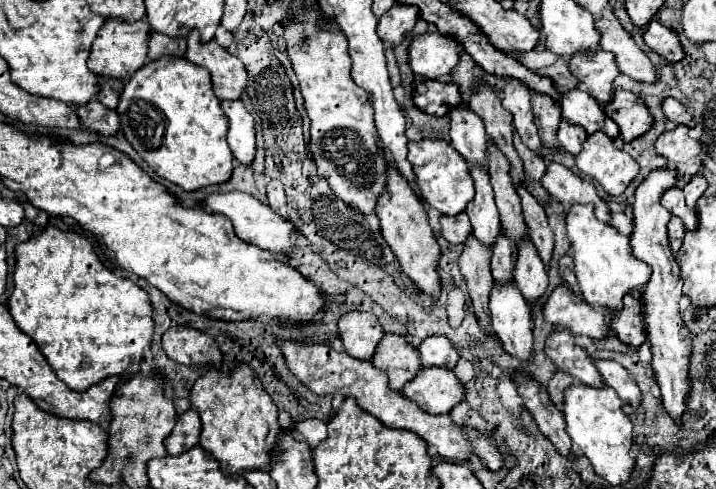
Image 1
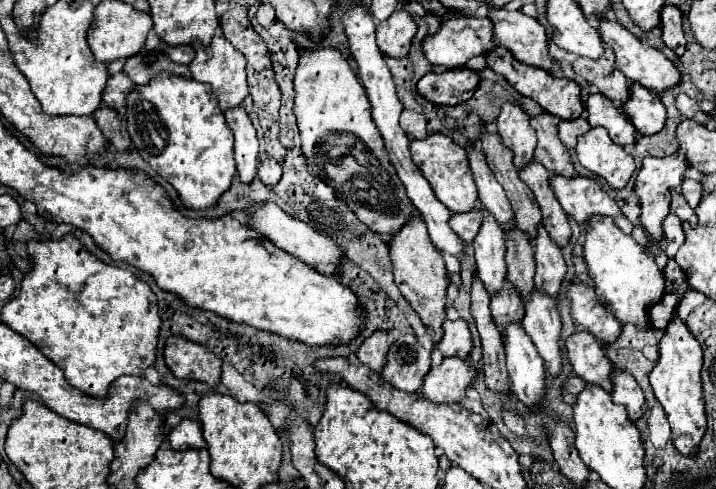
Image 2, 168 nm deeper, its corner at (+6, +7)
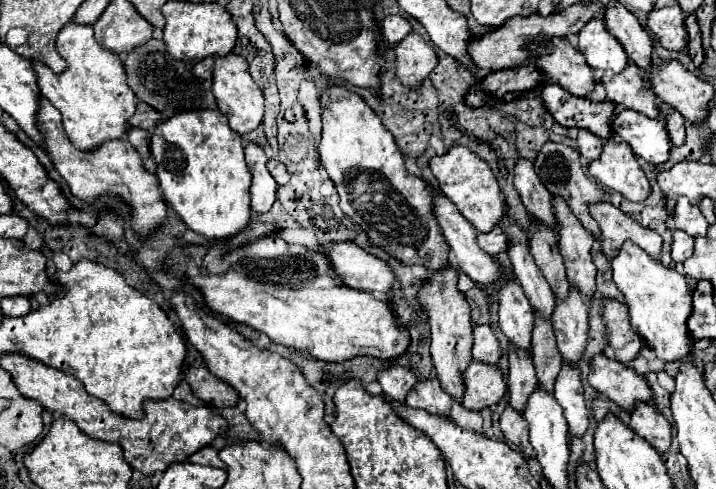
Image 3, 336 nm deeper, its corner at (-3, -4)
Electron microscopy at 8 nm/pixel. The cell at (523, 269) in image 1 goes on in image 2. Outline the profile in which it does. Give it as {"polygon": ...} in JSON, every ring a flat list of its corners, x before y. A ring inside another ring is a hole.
{"polygon":[[537,287,523,299,525,315,523,315,523,329,535,343,539,355,547,365,547,373,555,377,561,371,561,349,559,349,559,333,561,333,561,319,555,309,555,303,545,293,539,293]]}

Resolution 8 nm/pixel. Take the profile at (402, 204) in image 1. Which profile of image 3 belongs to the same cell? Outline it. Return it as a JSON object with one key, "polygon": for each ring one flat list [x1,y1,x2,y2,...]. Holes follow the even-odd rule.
{"polygon":[[446,268,442,272,430,272,430,282,422,286,418,298,432,330,430,354,436,374,440,378,440,386,460,404,460,398,464,396,464,372,472,362,472,322,470,322,470,306,464,294,458,292,456,282,458,274,454,272,454,268]]}

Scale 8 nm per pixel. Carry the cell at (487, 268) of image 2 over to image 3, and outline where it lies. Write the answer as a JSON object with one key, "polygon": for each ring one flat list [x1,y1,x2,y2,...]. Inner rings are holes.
{"polygon":[[508,280,506,286,500,288,500,308,498,308,498,322,502,334,508,338,510,344,516,344,516,348,524,348,528,354,532,354,532,324,534,324,534,312,530,302,524,298,524,292,520,284,512,284]]}

